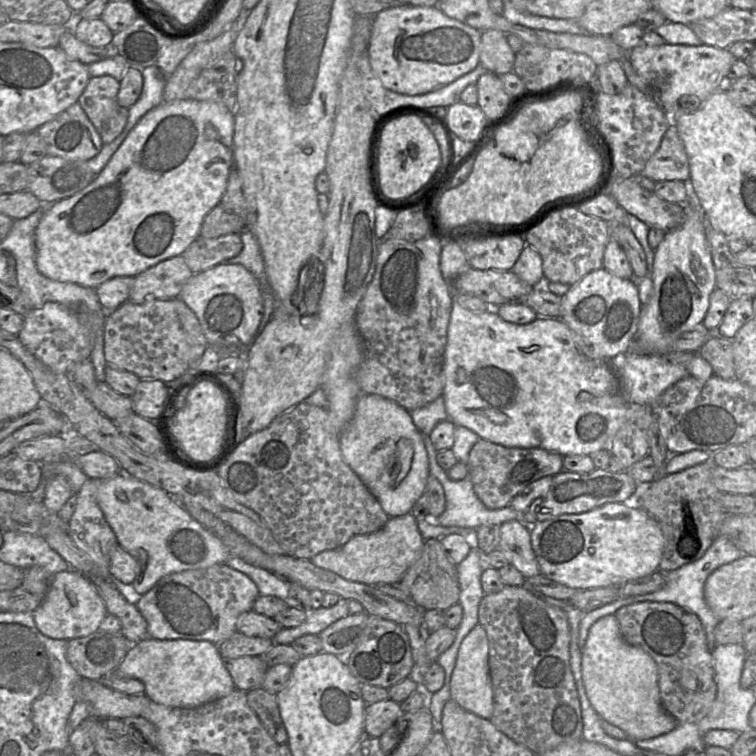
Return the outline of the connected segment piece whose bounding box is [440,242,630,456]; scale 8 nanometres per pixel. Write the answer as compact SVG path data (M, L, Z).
M443 242L440 256L440 269L445 281L450 286L450 292L452 294L452 312L444 352L444 388L442 393L449 419L452 420L455 425L464 426L472 430L478 434L480 438L505 447L541 448L553 453L558 453L562 456L591 455L601 449L609 450L612 439L625 420L630 403L627 400L621 380L618 376L616 360L607 359L597 354L592 346L579 334L573 331L561 318L537 317L533 322L520 325L503 320L498 315L500 306L489 307L487 305L487 311L484 313L476 313L463 308L457 301L457 293L454 293L454 281L460 275L471 269L471 267L461 244Z

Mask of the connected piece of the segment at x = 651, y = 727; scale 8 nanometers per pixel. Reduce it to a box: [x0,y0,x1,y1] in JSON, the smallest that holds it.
[581,614,678,740]

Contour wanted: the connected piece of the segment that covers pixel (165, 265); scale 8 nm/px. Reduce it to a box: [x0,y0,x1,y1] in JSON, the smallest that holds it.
[128,255,193,304]

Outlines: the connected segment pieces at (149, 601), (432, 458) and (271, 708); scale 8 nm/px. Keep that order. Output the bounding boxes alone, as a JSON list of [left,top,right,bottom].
[[135,563,259,646],[423,435,524,528],[246,687,287,744]]

